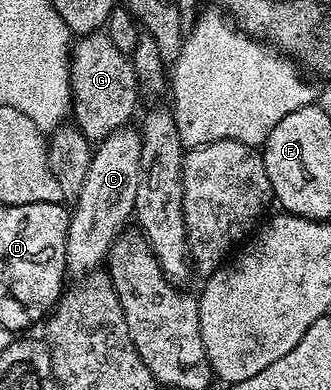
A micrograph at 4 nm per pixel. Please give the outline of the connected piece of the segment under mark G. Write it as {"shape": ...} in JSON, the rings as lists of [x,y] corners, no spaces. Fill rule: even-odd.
{"shape":[[[105,31],[81,37],[68,56],[70,62],[70,103],[73,123],[91,142],[101,142],[108,134],[131,123],[140,93],[130,57],[112,43]]]}

